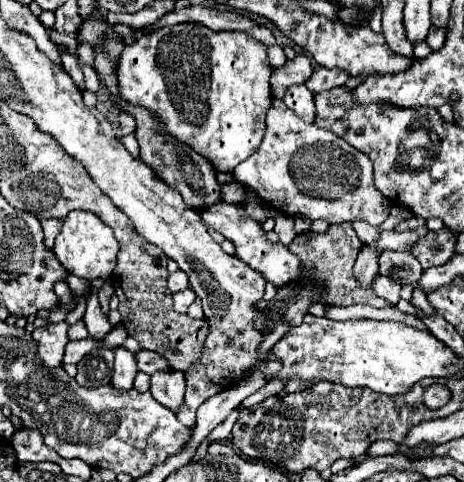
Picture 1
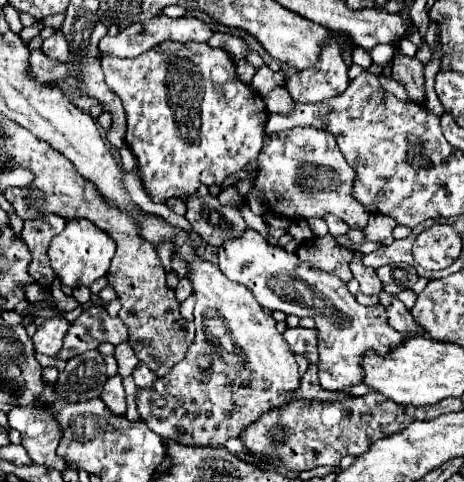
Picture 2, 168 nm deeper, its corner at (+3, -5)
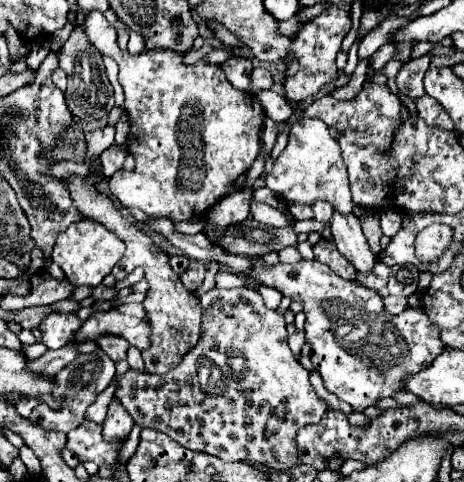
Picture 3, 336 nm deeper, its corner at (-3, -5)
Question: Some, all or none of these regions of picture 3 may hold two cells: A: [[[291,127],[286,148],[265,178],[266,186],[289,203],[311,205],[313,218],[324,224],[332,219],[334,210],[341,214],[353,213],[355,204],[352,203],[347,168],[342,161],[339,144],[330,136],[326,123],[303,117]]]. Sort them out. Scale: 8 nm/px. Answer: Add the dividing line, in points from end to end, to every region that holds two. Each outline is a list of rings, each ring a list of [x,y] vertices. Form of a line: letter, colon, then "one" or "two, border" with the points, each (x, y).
A: two, border (310, 204), (316, 199), (323, 199), (335, 209)

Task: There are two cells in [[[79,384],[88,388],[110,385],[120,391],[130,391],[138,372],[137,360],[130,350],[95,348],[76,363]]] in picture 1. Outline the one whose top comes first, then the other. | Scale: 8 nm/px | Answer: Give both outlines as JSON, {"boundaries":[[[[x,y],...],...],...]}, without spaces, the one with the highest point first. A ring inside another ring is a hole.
{"boundaries":[[[[120,346],[114,349],[114,368],[110,386],[120,391],[130,391],[137,372],[137,360],[134,358],[134,353]]],[[[95,348],[82,361],[76,363],[77,376],[74,378],[79,384],[88,388],[110,385],[114,368],[114,350],[109,348]]]]}

